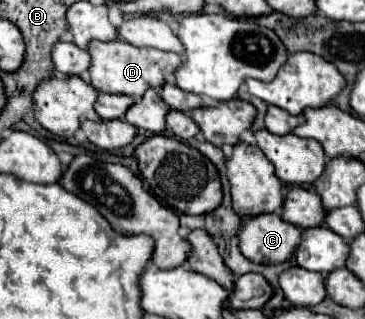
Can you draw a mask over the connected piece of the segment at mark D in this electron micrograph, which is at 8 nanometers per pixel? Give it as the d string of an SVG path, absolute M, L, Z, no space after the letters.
M115 40L115 42L91 42L89 46L91 54L91 66L89 66L89 78L93 88L99 92L109 94L127 94L141 98L145 90L155 88L159 90L165 84L165 76L173 74L181 66L181 56L173 52L161 52L151 48L137 48L127 42Z

